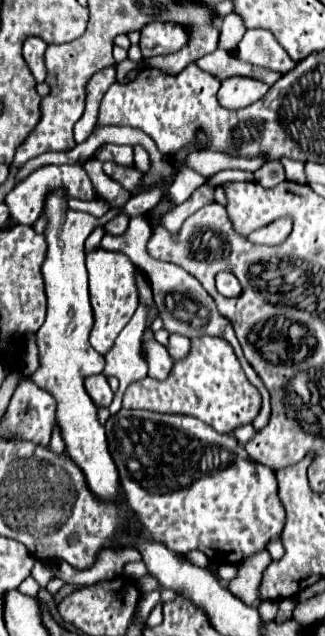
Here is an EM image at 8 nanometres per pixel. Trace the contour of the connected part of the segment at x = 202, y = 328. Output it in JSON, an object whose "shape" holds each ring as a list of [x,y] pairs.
{"shape":[[[138,216],[138,218],[132,218],[132,220],[130,220],[130,226],[128,226],[128,230],[126,230],[122,236],[106,234],[106,236],[102,238],[100,246],[106,248],[106,250],[110,250],[110,248],[126,248],[122,254],[126,254],[126,256],[132,260],[132,264],[146,274],[146,280],[148,280],[148,284],[150,284],[150,288],[152,288],[152,292],[154,292],[154,302],[156,302],[156,306],[158,306],[158,310],[160,310],[158,316],[164,320],[164,328],[166,328],[168,332],[186,334],[188,338],[196,338],[198,334],[212,334],[212,336],[226,338],[226,340],[232,344],[232,348],[234,348],[234,352],[236,352],[236,356],[238,356],[238,360],[240,360],[240,364],[242,364],[248,380],[250,380],[250,382],[260,390],[260,394],[262,394],[262,410],[260,410],[260,416],[256,416],[254,422],[252,422],[252,426],[254,426],[256,430],[262,430],[262,428],[268,424],[270,412],[272,412],[272,410],[270,410],[270,392],[266,390],[266,386],[264,386],[262,378],[256,374],[256,370],[254,370],[254,368],[248,364],[248,360],[244,358],[242,348],[240,348],[240,344],[238,344],[238,338],[236,338],[236,334],[234,334],[232,322],[228,322],[228,318],[222,316],[222,314],[216,310],[216,302],[212,300],[212,296],[202,288],[202,284],[200,284],[192,274],[188,274],[186,270],[182,270],[182,268],[176,266],[176,264],[160,262],[160,260],[152,258],[152,256],[148,254],[148,250],[146,250],[146,240],[148,240],[148,238],[150,238],[148,220],[146,220],[146,216]]]}

